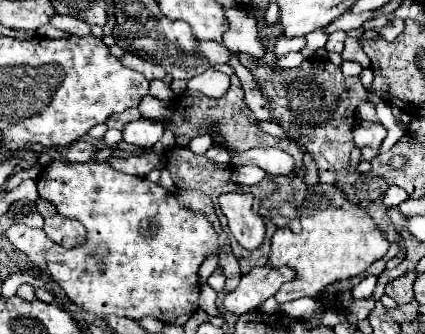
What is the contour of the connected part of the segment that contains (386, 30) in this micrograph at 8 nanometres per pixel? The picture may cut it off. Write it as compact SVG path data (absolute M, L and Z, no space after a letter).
M395 18L394 22L388 23L382 28L378 29L378 32L387 41L393 41L404 29L404 20L401 18Z

